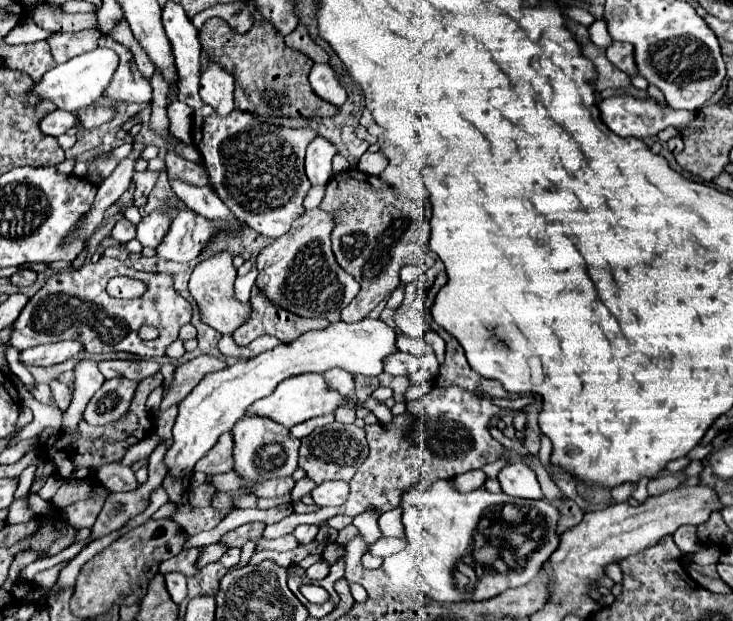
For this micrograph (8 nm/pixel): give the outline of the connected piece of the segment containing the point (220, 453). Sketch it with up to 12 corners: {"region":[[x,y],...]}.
{"region":[[232,434],[218,438],[194,470],[208,476],[230,472]]}

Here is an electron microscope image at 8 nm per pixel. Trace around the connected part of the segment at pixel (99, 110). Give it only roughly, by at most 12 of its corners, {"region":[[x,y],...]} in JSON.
{"region":[[104,106],[78,110],[84,128],[104,124],[114,118],[114,110]]}

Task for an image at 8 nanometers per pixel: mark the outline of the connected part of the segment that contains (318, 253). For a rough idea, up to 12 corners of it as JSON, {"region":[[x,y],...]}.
{"region":[[306,210],[256,256],[256,286],[298,316],[338,322],[360,292]]}

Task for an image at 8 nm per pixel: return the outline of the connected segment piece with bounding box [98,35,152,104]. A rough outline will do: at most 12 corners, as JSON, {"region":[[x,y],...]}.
{"region":[[109,35],[98,46],[120,56],[102,98],[110,102],[152,100],[150,80],[138,72],[130,50]]}

